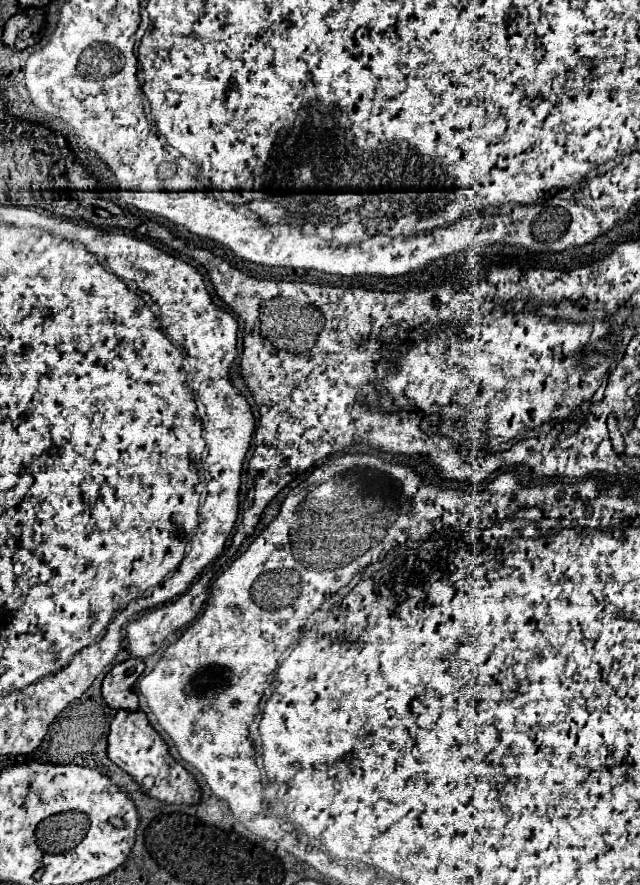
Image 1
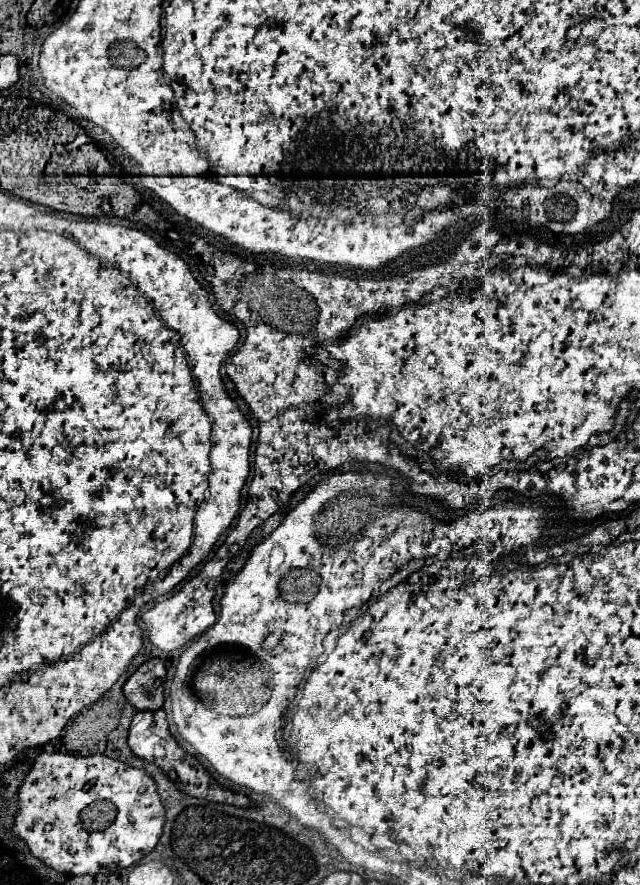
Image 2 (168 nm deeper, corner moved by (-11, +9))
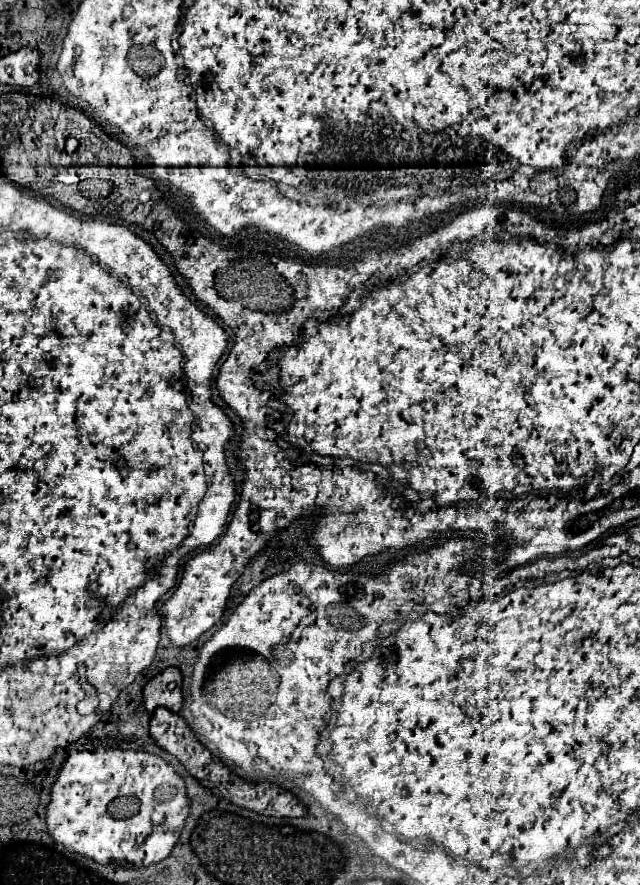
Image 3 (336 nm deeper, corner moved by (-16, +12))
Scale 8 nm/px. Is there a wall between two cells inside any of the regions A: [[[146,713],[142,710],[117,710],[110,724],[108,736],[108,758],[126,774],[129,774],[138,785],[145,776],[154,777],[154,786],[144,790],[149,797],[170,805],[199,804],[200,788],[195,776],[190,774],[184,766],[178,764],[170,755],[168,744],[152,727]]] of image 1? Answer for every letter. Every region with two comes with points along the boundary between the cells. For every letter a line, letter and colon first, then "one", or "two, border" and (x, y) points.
A: one

